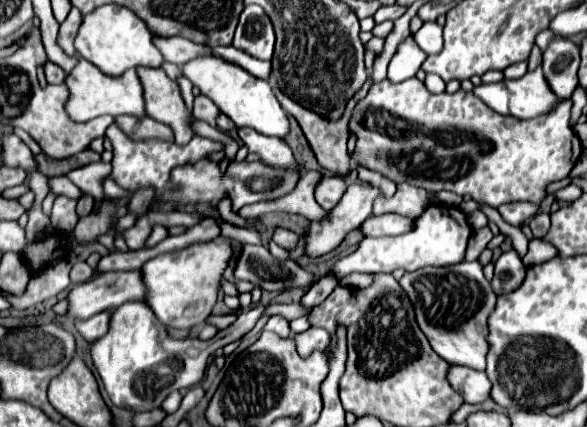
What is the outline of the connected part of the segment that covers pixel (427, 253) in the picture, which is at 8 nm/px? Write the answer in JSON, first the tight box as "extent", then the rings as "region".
{"extent":[323,204,471,280],"region":[[[431,204],[413,222],[413,228],[409,232],[385,238],[365,238],[359,244],[357,252],[335,262],[335,266],[323,276],[333,276],[335,280],[341,280],[353,272],[379,274],[379,272],[393,272],[395,268],[405,268],[407,272],[413,272],[423,266],[453,266],[463,260],[469,236],[471,236],[471,226],[467,222],[467,214],[461,208]]]}

